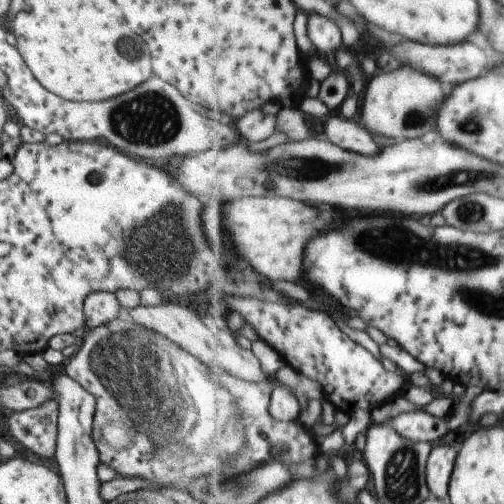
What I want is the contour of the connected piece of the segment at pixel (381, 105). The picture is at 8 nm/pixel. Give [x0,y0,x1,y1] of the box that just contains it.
[363,64,451,142]

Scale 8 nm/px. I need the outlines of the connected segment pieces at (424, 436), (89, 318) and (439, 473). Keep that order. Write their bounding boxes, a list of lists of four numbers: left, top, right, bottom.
[[391,410,450,442],[72,292,121,337],[428,444,458,500]]

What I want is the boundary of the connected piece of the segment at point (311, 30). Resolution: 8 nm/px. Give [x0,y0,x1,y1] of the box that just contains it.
[307,14,343,52]

